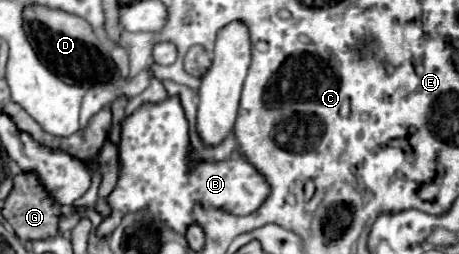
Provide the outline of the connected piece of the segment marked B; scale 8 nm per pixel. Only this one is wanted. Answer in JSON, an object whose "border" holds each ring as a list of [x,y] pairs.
{"border":[[[169,97],[159,105],[143,105],[123,123],[119,157],[121,173],[115,191],[109,195],[111,217],[103,219],[98,237],[110,235],[121,217],[143,207],[151,209],[155,219],[167,223],[177,233],[193,223],[193,205],[213,205],[235,215],[249,215],[261,207],[269,195],[269,185],[245,157],[229,157],[219,163],[199,163],[193,171],[187,169],[189,155],[189,125],[177,97]]]}

